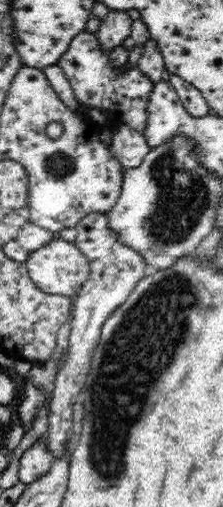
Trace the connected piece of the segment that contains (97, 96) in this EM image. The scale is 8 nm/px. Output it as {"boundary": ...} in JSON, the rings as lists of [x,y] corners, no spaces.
{"boundary":[[[87,31],[73,39],[68,53],[63,55],[58,66],[67,74],[78,102],[84,103],[87,110],[97,108],[109,114],[113,110],[119,111],[121,117],[117,121],[127,122],[129,126],[133,126],[133,130],[142,133],[147,119],[147,103],[154,85],[139,74],[138,68],[131,72],[121,72],[119,68],[110,68],[108,59],[109,55],[101,50],[96,35]]]}

